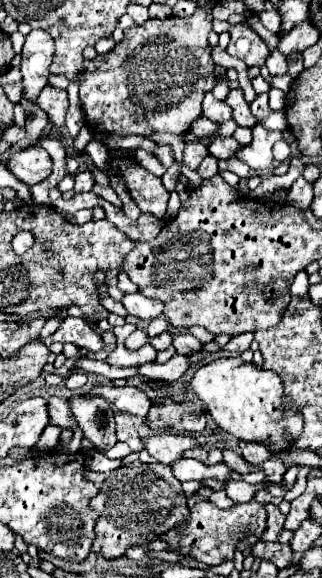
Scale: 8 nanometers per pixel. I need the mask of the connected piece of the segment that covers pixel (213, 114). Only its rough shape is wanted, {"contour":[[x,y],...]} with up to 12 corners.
{"contour":[[210,94],[204,96],[202,116],[222,124],[232,108]]}

